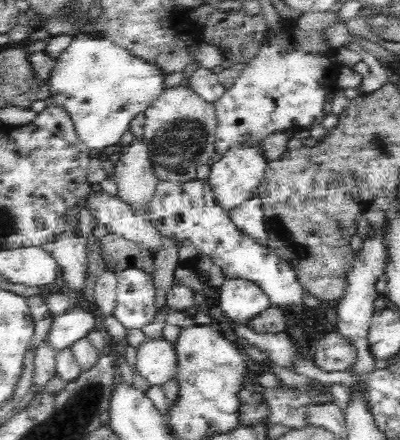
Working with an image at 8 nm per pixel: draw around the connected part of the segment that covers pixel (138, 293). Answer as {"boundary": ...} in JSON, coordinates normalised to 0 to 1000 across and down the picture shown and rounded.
{"boundary":[[[318,609],[293,620],[293,689],[285,720],[315,748],[353,748],[393,714],[383,620]]]}

